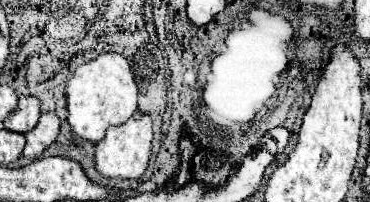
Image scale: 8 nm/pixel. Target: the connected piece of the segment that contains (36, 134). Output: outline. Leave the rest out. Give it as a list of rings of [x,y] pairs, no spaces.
[[[55,112],[41,114],[41,120],[39,120],[37,128],[29,130],[25,134],[27,144],[25,144],[23,156],[27,156],[27,158],[39,158],[43,154],[43,150],[47,150],[57,140],[59,126],[61,126],[61,120],[57,118]]]

